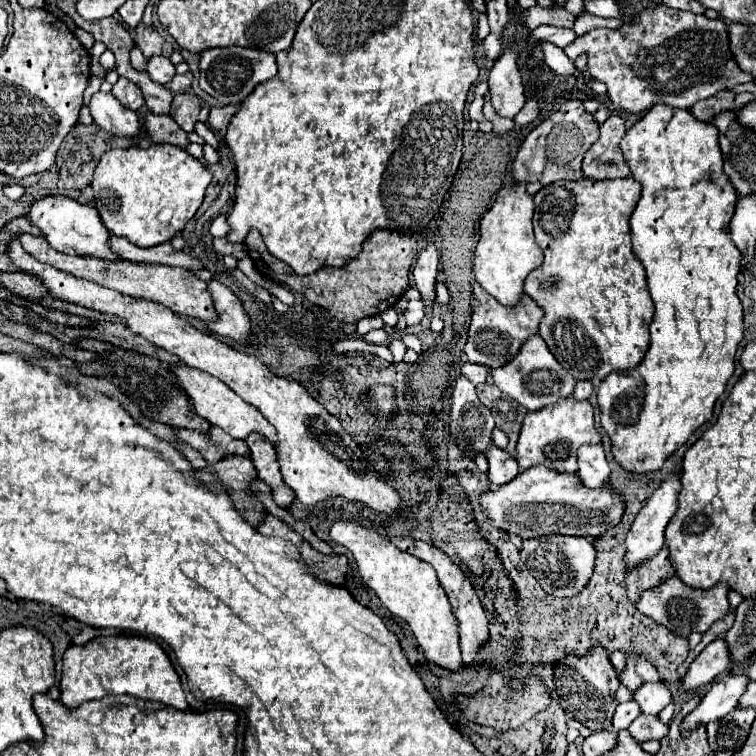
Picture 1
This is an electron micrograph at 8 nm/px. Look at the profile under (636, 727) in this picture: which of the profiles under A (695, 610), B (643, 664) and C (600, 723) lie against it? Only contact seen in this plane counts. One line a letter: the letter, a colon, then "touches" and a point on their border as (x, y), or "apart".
A: apart
B: apart
C: apart

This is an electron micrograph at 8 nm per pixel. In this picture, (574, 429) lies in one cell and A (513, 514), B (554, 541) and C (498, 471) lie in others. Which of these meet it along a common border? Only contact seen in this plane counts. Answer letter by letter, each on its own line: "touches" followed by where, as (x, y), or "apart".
A: touches (549, 468)
B: apart
C: touches (517, 464)

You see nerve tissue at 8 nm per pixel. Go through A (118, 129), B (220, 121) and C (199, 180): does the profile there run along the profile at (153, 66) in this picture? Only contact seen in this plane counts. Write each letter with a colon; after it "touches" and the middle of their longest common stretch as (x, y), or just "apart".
A: apart
B: apart
C: apart

